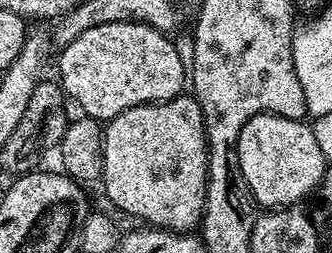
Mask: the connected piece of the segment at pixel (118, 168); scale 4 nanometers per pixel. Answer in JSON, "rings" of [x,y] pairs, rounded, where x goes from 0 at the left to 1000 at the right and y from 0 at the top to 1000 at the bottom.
{"rings":[[[545,372],[521,395],[404,419],[322,478],[313,506],[310,727],[328,798],[380,850],[413,854],[446,893],[545,925],[575,921],[578,897],[605,881],[627,747],[627,565],[608,435],[587,379]]]}

